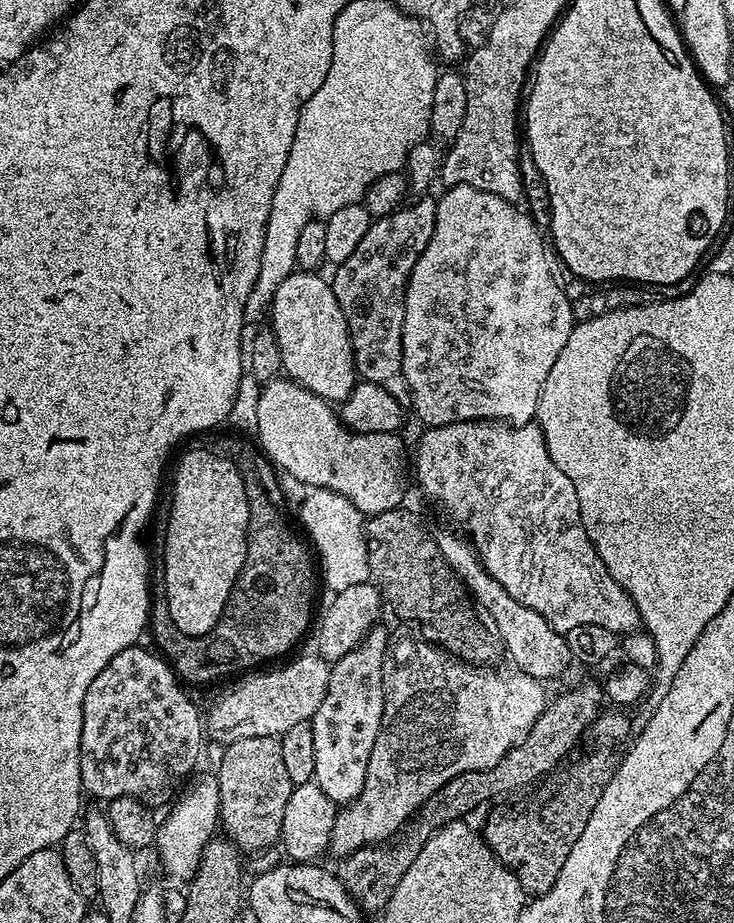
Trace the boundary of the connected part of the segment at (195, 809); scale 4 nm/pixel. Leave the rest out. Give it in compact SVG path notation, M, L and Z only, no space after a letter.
M197 771L183 785L174 803L167 809L168 817L159 821L155 847L160 848L160 860L164 868L176 880L187 882L195 875L200 865L204 847L208 845L220 824L220 795L215 771Z

